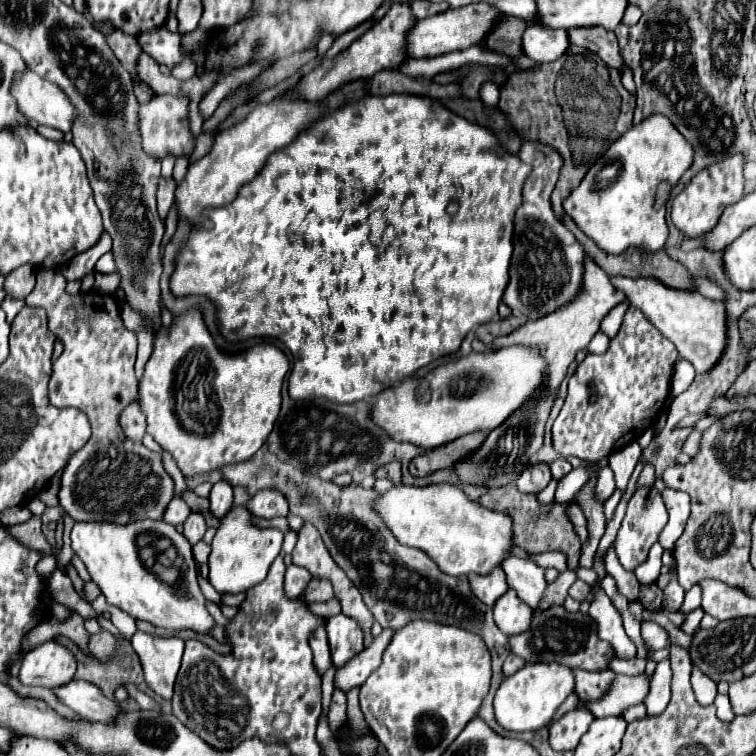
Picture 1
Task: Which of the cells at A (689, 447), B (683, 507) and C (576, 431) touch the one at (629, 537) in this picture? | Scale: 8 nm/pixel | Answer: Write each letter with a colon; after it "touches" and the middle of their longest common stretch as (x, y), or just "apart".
A: apart
B: touches (667, 513)
C: apart

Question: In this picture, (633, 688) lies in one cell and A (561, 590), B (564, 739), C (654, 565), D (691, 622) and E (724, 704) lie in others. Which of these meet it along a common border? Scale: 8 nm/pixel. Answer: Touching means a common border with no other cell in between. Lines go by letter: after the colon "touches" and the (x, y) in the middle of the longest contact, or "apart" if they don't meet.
A: apart
B: touches (586, 710)
C: apart
D: apart
E: apart

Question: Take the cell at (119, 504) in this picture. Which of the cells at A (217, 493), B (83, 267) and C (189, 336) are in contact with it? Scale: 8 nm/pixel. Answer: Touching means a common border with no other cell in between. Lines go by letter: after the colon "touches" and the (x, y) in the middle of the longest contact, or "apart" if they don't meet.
A: apart
B: touches (63, 275)
C: touches (138, 391)

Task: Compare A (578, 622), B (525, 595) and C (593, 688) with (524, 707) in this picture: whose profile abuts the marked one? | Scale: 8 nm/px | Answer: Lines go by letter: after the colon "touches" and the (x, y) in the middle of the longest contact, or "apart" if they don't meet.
A: touches (550, 662)
B: apart
C: touches (573, 679)

